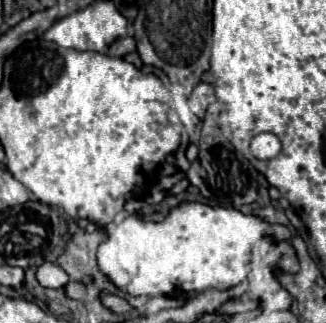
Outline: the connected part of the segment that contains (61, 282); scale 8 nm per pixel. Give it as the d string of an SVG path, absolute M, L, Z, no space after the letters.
M41 262L37 266L35 278L43 288L65 288L69 284L67 272L53 262Z

